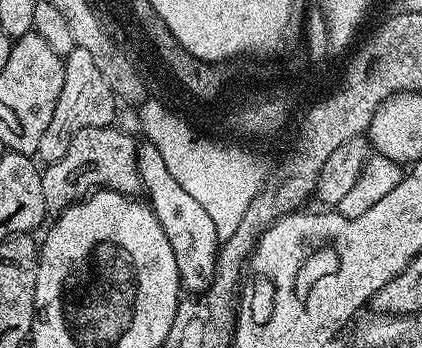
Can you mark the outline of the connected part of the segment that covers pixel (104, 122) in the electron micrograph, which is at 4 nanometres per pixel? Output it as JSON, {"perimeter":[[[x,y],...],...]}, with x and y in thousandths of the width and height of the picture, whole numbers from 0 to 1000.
{"perimeter":[[[178,138],[161,161],[149,164],[152,221],[147,224],[147,270],[137,270],[137,293],[128,305],[128,339],[118,339],[118,362],[100,385],[100,408],[90,408],[90,448],[107,474],[156,454],[156,431],[166,431],[166,408],[175,408],[175,385],[206,368],[254,368],[273,359],[277,267],[256,244],[239,187],[213,155],[213,144]]]}

